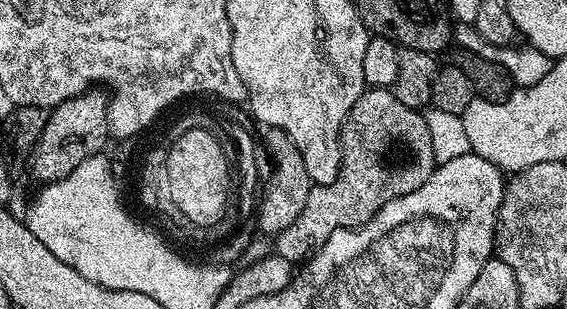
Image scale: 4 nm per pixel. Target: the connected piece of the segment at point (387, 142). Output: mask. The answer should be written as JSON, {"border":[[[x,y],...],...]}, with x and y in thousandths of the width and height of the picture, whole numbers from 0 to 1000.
{"border":[[[675,282],[646,288],[616,359],[607,408],[630,411],[630,443],[621,450],[619,466],[616,456],[603,466],[601,557],[584,599],[547,602],[541,663],[534,663],[534,689],[527,689],[527,702],[520,702],[520,715],[504,748],[496,748],[485,767],[487,825],[504,835],[515,858],[531,858],[550,838],[559,809],[580,777],[584,754],[646,722],[668,676],[675,676],[675,663],[683,663],[683,650],[739,612],[764,570],[767,518],[751,375],[734,346],[711,340],[711,327],[704,327],[704,314],[697,314],[691,291]]]}

